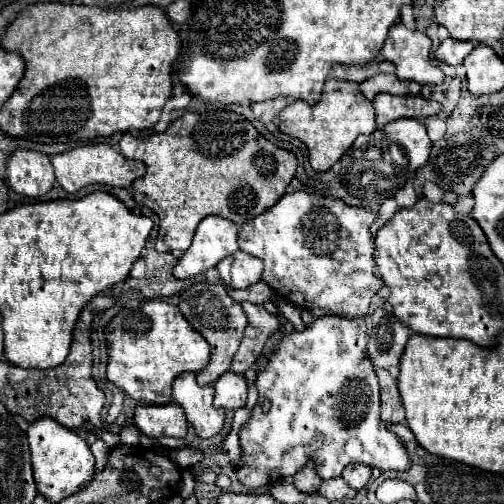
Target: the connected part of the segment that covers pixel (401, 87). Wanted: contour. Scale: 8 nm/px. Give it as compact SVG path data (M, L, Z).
M395 74L371 76L359 88L367 100L373 100L373 96L379 92L387 92L387 94L395 94L395 96L407 96L407 94L417 96L421 92L421 84L399 80Z

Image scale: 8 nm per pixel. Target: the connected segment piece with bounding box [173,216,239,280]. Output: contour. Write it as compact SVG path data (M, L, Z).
M207 216L197 226L191 246L173 268L173 276L187 280L203 274L237 250L237 226L225 218Z

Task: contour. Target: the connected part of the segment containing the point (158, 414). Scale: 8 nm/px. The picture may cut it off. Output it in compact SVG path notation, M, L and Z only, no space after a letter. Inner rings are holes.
M175 402L165 406L153 406L153 404L137 406L133 420L141 430L141 434L149 438L161 438L161 436L185 438L188 430L188 421L183 414L183 408Z

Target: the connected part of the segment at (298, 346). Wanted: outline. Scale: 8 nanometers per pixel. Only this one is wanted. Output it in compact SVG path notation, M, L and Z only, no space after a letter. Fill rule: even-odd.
M321 316L307 324L303 332L285 334L279 350L269 358L267 370L257 376L259 400L253 416L239 432L241 458L233 466L241 484L261 488L281 482L299 472L307 462L313 462L323 480L341 476L343 468L353 462L367 464L379 470L407 470L411 466L403 442L387 430L379 418L379 382L373 364L365 352L367 326L363 318L347 320L339 316Z

